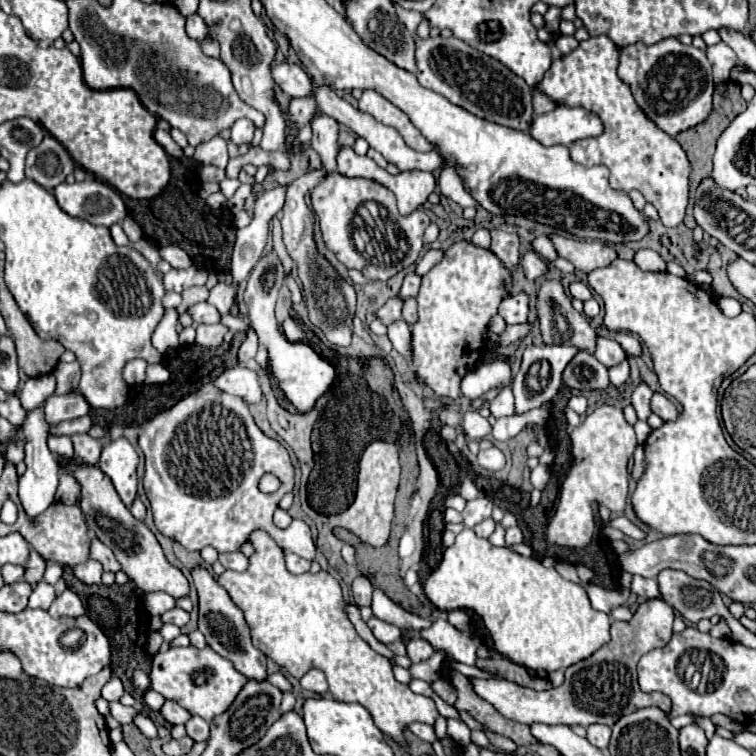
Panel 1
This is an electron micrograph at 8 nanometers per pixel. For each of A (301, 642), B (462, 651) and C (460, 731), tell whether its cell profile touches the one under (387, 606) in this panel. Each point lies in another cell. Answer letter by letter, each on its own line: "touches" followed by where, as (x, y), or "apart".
A: apart
B: touches (426, 627)
C: apart

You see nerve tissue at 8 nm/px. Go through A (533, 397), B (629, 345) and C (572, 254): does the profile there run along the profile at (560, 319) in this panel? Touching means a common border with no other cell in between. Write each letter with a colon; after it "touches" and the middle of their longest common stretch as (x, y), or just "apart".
A: touches (562, 345)
B: apart
C: apart

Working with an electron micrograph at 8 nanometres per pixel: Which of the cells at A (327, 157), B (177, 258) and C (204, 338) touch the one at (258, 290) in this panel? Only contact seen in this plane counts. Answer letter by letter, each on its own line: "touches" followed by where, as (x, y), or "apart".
A: apart
B: apart
C: apart

